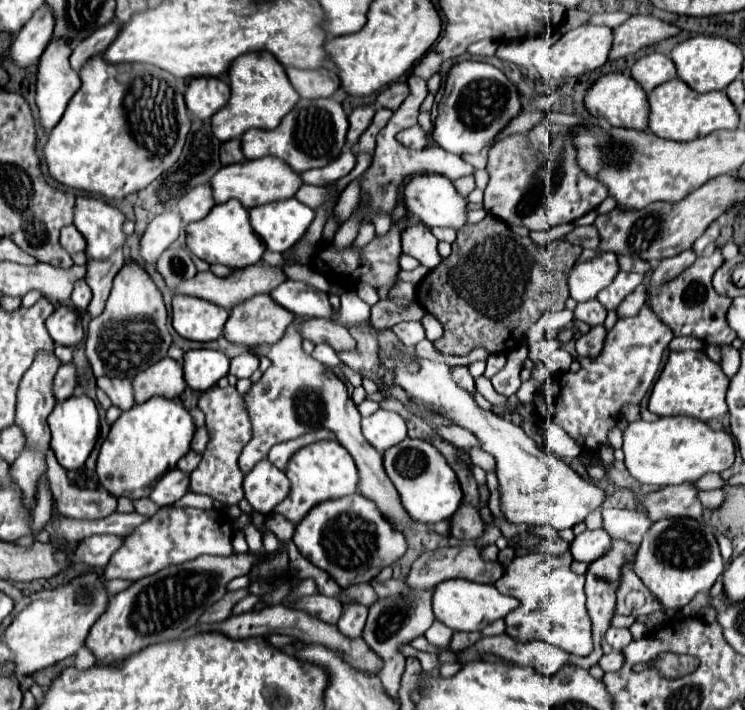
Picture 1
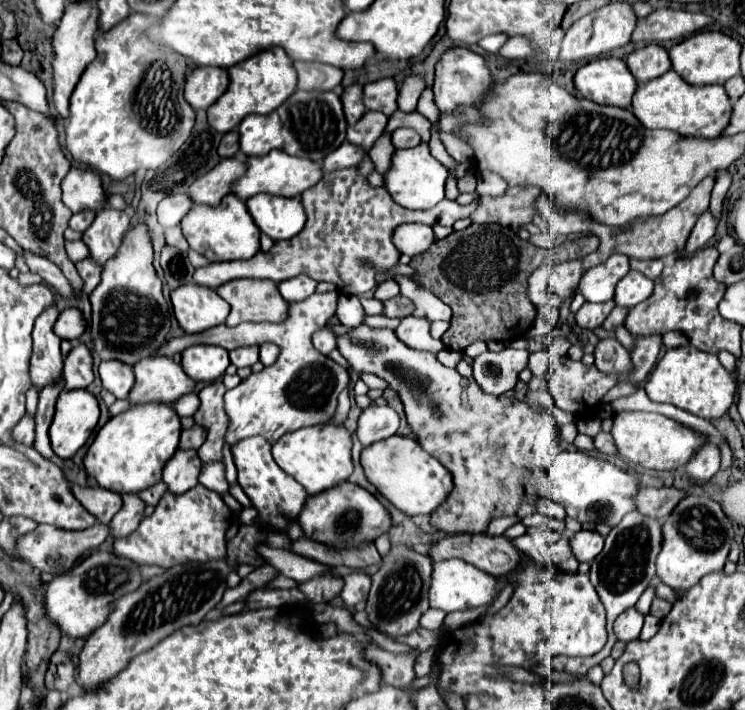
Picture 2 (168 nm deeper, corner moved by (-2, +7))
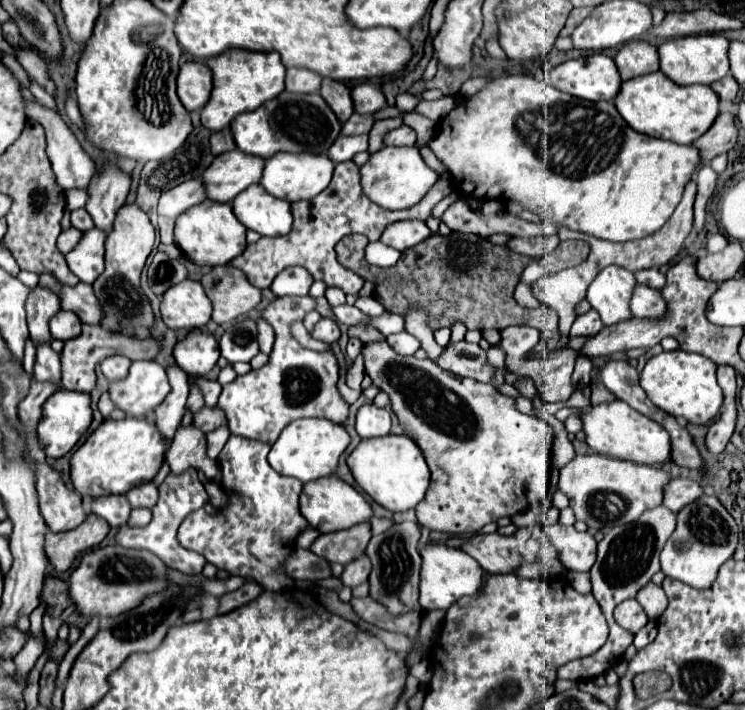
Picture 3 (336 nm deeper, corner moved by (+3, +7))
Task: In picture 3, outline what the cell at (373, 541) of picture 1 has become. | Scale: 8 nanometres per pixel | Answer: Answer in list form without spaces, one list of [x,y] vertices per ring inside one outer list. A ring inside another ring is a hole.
[[[331,475],[331,477],[323,477],[323,481],[309,481],[303,487],[301,515],[319,533],[331,533],[331,531],[341,531],[351,525],[369,521],[373,517],[373,511],[371,511],[371,505],[365,501],[365,497],[359,491],[355,491],[351,485],[347,485],[339,477]]]

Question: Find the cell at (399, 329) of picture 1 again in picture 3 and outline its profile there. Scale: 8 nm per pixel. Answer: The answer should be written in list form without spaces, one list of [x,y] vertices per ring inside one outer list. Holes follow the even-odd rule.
[[[403,331],[403,333],[397,333],[397,335],[389,335],[387,337],[387,343],[395,349],[395,353],[399,353],[399,355],[413,355],[417,349],[419,349],[419,341],[413,337],[413,335],[409,335],[407,331]]]

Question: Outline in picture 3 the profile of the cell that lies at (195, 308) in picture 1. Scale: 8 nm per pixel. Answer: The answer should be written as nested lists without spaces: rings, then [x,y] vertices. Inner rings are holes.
[[[185,279],[163,293],[161,317],[171,329],[201,329],[211,319],[211,301],[199,281]]]

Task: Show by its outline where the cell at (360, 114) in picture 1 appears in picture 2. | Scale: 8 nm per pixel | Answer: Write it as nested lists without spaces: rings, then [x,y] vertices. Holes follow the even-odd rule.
[[[350,85],[344,89],[342,93],[342,105],[344,105],[344,115],[346,115],[346,121],[348,125],[356,125],[356,121],[366,113],[366,107],[364,107],[364,91],[362,91],[362,85]]]

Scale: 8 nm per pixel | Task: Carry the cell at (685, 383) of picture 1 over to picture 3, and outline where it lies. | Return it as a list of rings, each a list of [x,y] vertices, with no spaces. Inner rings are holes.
[[[681,349],[663,351],[647,361],[639,381],[653,405],[673,417],[683,417],[695,425],[705,425],[719,413],[723,403],[723,393],[717,385],[715,369],[715,363],[699,353],[687,353]]]

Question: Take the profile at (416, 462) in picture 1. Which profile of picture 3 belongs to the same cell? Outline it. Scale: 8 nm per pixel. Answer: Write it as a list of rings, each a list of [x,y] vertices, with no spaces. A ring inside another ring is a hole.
[[[393,435],[387,437],[373,437],[361,439],[355,451],[347,457],[347,465],[357,481],[357,485],[381,507],[391,513],[413,509],[427,493],[429,487],[429,467],[421,449],[411,441],[407,435]]]

